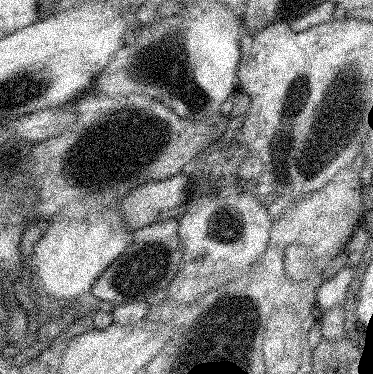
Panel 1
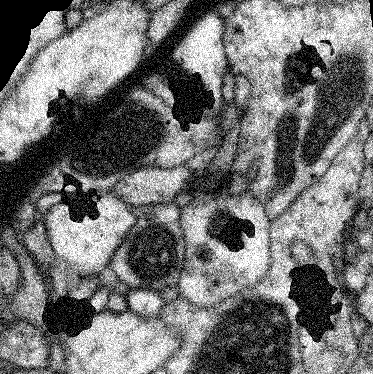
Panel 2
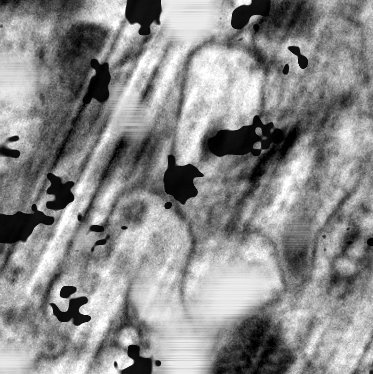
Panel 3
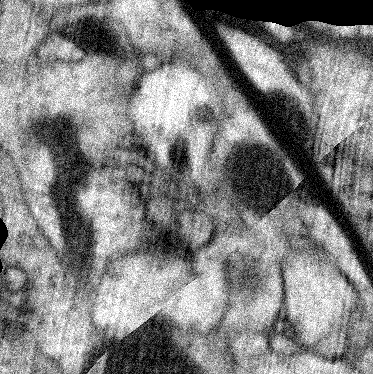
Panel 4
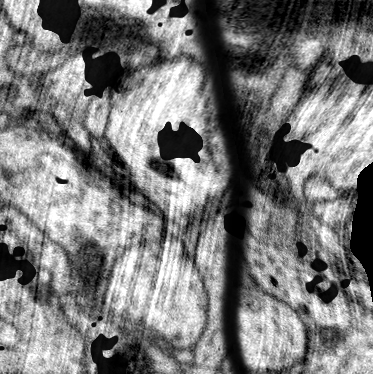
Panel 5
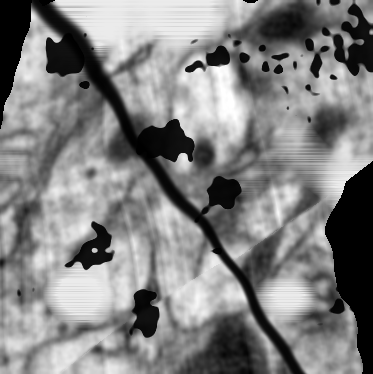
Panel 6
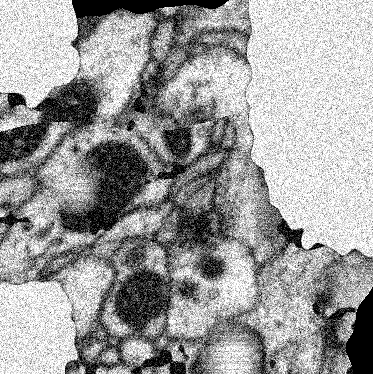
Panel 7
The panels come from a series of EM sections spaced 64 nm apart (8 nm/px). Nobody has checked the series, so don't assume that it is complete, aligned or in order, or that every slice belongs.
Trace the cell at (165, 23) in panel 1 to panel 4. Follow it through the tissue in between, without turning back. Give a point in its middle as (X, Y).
(178, 110)

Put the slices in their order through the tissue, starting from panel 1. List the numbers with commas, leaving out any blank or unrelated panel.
1, 2, 7, 4, 6, 3, 5

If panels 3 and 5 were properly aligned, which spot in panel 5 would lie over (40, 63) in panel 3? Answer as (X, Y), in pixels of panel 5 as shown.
(302, 80)

